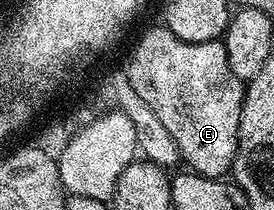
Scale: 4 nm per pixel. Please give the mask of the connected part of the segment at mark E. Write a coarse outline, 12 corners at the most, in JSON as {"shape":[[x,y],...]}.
{"shape":[[148,29],[126,76],[191,172],[223,178],[246,85],[223,40]]}

